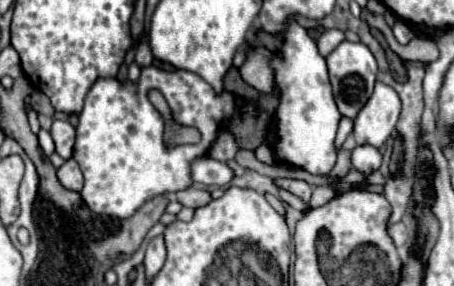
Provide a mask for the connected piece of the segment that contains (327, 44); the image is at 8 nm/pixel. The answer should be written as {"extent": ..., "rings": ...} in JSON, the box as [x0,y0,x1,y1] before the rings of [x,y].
{"extent":[317,29,345,57],"rings":[[[329,29],[329,31],[325,31],[325,33],[317,39],[319,53],[321,53],[323,57],[327,57],[343,39],[345,39],[345,35],[343,35],[341,29]]]}

